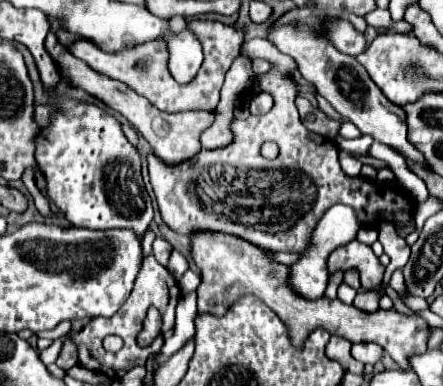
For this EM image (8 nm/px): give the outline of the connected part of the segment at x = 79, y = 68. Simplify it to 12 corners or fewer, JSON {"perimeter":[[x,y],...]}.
{"perimeter":[[46,36],[60,72],[120,112],[164,164],[200,152],[210,112],[160,112]]}

